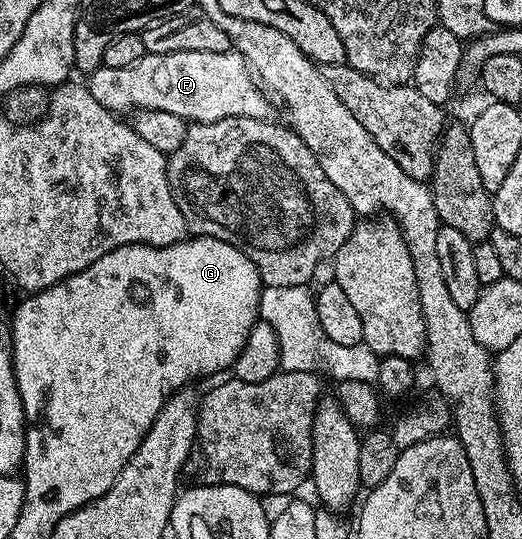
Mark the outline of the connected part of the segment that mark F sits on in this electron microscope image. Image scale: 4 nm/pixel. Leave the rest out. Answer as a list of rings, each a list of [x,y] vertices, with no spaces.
[[[236,50],[224,53],[192,53],[191,51],[177,51],[176,53],[160,53],[159,55],[145,55],[140,61],[132,65],[123,65],[120,69],[111,67],[97,67],[89,72],[88,86],[92,97],[100,101],[110,111],[115,113],[133,113],[139,109],[144,111],[163,111],[172,113],[176,117],[190,123],[211,123],[220,121],[224,117],[252,117],[253,119],[269,120],[271,100],[256,82],[255,76],[246,65],[246,58]]]

